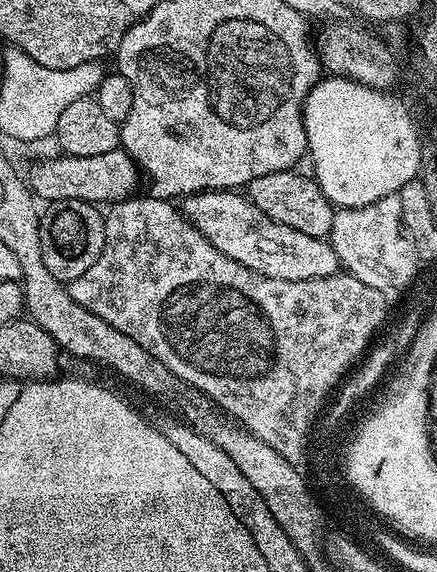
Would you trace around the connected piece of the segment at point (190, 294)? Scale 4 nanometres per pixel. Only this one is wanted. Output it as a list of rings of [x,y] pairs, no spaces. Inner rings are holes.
[[[154,197],[139,198],[123,199],[106,212],[103,220],[105,245],[101,249],[101,257],[97,257],[97,261],[93,261],[93,265],[89,265],[89,269],[85,269],[85,273],[81,273],[81,277],[77,277],[69,284],[73,301],[77,301],[77,305],[85,305],[85,309],[89,309],[89,313],[97,313],[97,317],[101,317],[101,321],[109,321],[109,325],[113,325],[113,329],[121,329],[121,333],[129,333],[129,337],[133,337],[133,341],[137,341],[137,345],[149,349],[149,353],[153,353],[153,357],[157,357],[157,361],[161,361],[161,365],[168,367],[173,374],[181,377],[181,381],[185,381],[190,387],[196,387],[201,393],[205,393],[215,402],[220,411],[234,419],[239,426],[252,431],[258,439],[265,441],[265,445],[271,445],[273,449],[277,449],[277,453],[281,453],[281,457],[299,461],[303,450],[307,447],[307,441],[315,427],[315,418],[318,417],[319,410],[322,409],[323,402],[327,399],[327,394],[331,390],[334,392],[344,382],[348,372],[360,362],[361,356],[372,346],[373,340],[376,338],[375,330],[382,325],[383,318],[387,315],[388,296],[382,291],[373,289],[373,285],[365,285],[365,281],[357,281],[357,277],[346,273],[309,281],[281,281],[277,277],[265,277],[261,273],[233,261],[233,257],[225,257],[221,253],[221,249],[213,246],[191,224],[190,219],[176,204],[174,207],[174,202]],[[291,397],[303,397],[303,413],[301,413],[303,415],[303,431],[291,431]]]

